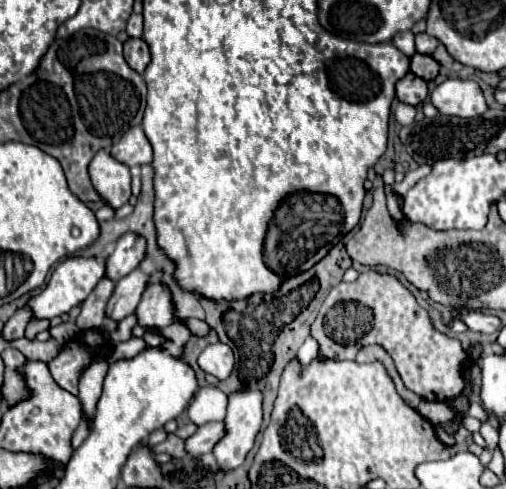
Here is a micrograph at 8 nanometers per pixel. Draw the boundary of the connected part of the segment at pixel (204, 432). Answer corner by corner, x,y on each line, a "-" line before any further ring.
208,422
198,426
198,430
186,438
186,452
188,456
196,458
202,454
210,454
214,444
224,436
224,422

